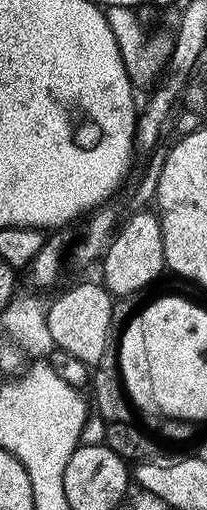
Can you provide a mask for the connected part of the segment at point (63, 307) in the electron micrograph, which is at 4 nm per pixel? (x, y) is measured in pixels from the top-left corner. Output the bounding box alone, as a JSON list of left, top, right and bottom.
[47,283,114,366]

